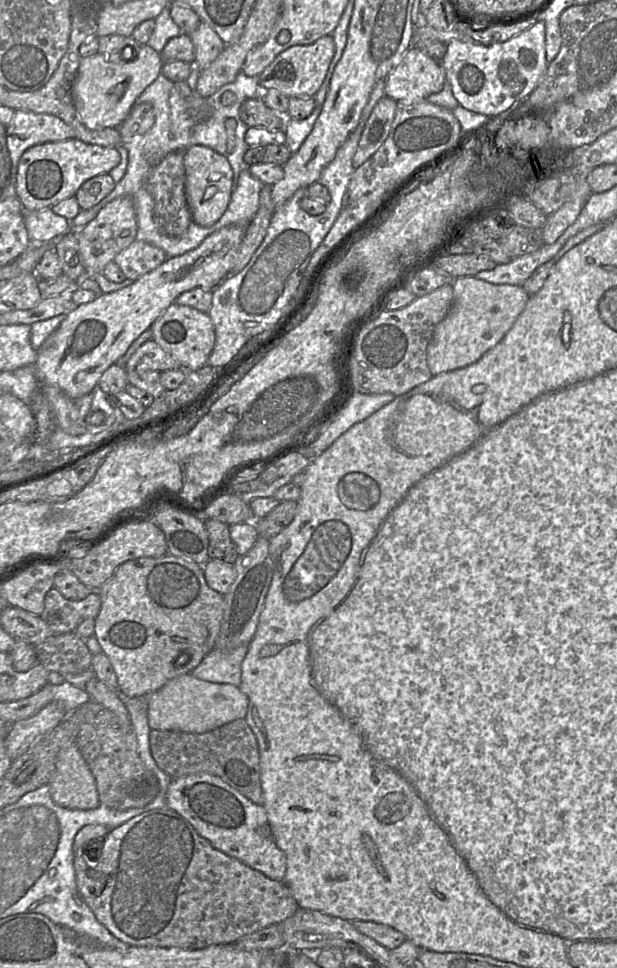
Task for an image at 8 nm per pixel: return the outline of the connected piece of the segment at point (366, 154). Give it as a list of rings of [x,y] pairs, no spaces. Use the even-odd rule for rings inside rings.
[[[387,96],[374,106],[361,134],[353,155],[352,164],[356,169],[368,160],[386,140],[397,108],[397,102]]]

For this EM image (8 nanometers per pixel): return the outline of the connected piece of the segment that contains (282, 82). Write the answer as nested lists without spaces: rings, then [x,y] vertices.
[[[326,35],[310,45],[295,45],[281,52],[259,75],[262,91],[276,89],[290,97],[313,97],[321,87],[335,53],[332,35]]]

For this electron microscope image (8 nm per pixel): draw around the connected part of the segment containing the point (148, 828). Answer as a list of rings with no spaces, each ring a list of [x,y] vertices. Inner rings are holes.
[[[169,808],[149,810],[111,830],[103,838],[99,858],[87,863],[84,852],[89,844],[74,853],[78,891],[96,919],[129,946],[201,949],[234,943],[243,936],[283,922],[299,910],[283,881],[272,880],[214,848],[185,818]],[[89,869],[101,872],[102,877],[91,878]]]

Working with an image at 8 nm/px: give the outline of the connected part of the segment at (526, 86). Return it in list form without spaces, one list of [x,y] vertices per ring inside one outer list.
[[[538,21],[503,43],[484,46],[452,40],[440,64],[455,99],[464,108],[488,117],[505,112],[508,115],[522,104],[545,75],[548,67],[545,39],[545,23]]]

